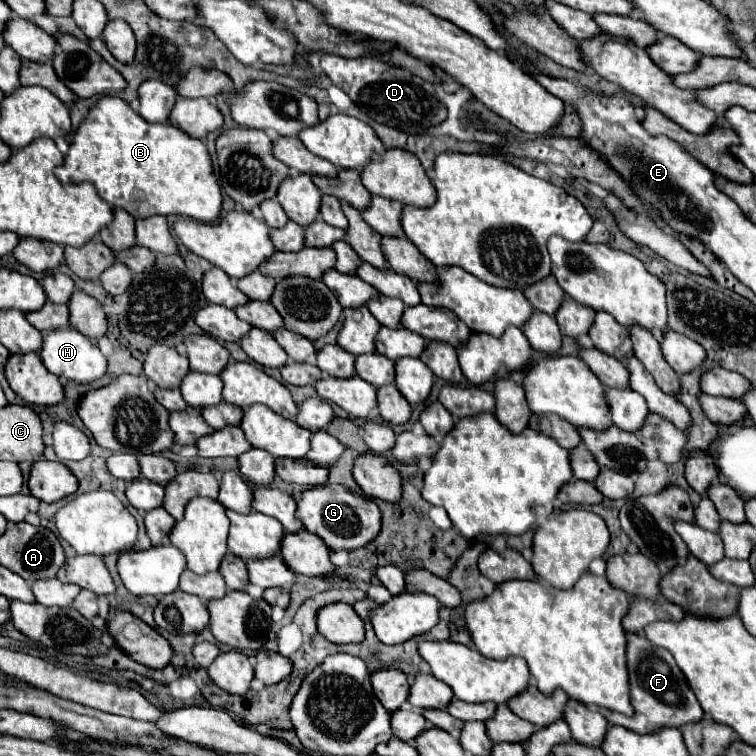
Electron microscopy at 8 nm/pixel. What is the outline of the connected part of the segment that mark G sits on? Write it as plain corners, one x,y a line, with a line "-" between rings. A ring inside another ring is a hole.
323,485
307,489
297,501
297,517
305,529
319,535
331,549
353,551
371,543
381,531
381,513
373,499
353,493
341,485

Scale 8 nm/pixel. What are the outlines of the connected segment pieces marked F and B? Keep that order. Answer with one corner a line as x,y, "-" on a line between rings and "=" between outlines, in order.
627,633
627,669
631,683
631,703
635,707
635,715
627,717
621,713
605,711
605,717
611,725
621,725
635,733
655,733
663,727
681,727
687,723
697,723
703,719
703,709
691,691
685,675
677,667
673,655
665,649
659,649
649,643
645,635
=
103,97
97,105
93,105
85,121
75,131
63,165
55,167
55,177
63,185
85,181
93,183
101,199
105,199
111,207
125,209
135,219
147,219
153,215
181,215
203,223
215,223
221,219
223,195
213,175
213,161
205,143
189,137
169,123
147,123
119,97

